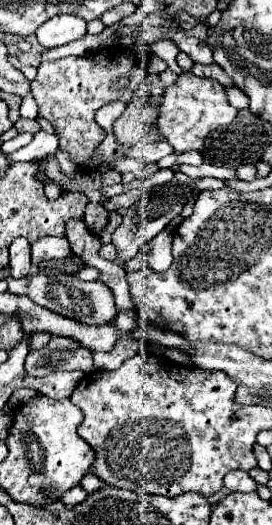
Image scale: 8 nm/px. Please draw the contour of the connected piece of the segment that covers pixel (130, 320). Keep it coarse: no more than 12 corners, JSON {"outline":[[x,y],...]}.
{"outline":[[118,313],[114,325],[122,333],[132,333],[136,321],[132,313]]}

